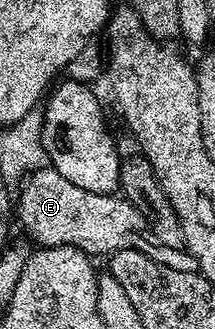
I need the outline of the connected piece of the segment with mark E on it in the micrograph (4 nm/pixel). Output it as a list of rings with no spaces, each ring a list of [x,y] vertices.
[[[54,169],[34,172],[23,185],[19,203],[17,199],[19,219],[27,226],[28,233],[35,235],[39,247],[69,245],[92,257],[107,257],[121,249],[137,249],[171,269],[181,269],[183,273],[199,270],[199,262],[191,256],[190,251],[160,247],[153,242],[150,234],[142,235],[139,232],[148,230],[149,219],[130,198],[118,194],[89,193],[89,189],[73,185],[73,181],[65,181],[65,177],[58,175]]]

